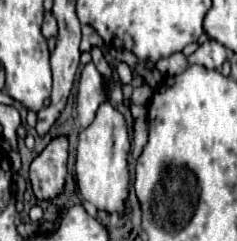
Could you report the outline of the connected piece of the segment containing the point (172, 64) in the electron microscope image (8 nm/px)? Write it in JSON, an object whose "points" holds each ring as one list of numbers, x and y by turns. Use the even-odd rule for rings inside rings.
{"points":[[176,53,174,57,166,57,166,59,160,59,156,63,156,69,162,73,162,75,178,75,182,73,184,69,188,69,188,61,186,61,186,55,184,53]]}

